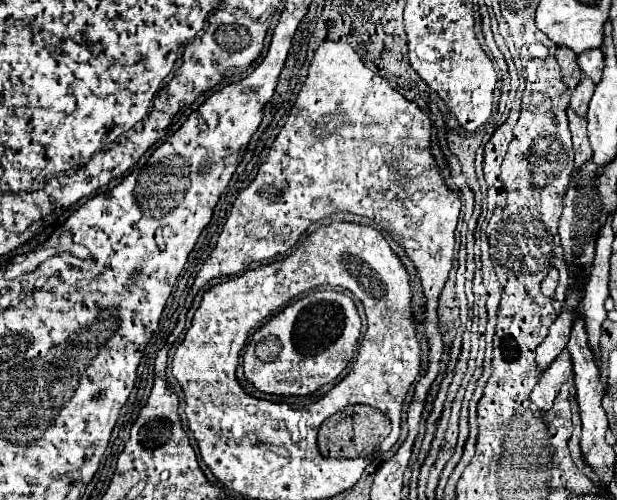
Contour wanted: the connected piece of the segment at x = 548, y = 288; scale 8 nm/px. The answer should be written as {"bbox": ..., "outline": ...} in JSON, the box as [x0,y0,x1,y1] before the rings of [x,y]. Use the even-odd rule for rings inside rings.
{"bbox":[540,268,558,296],"outline":[[[552,268],[552,270],[548,272],[548,276],[544,278],[544,282],[542,282],[540,290],[542,290],[542,294],[544,294],[544,296],[554,296],[556,286],[558,286],[558,270],[556,270],[556,268]]]}

